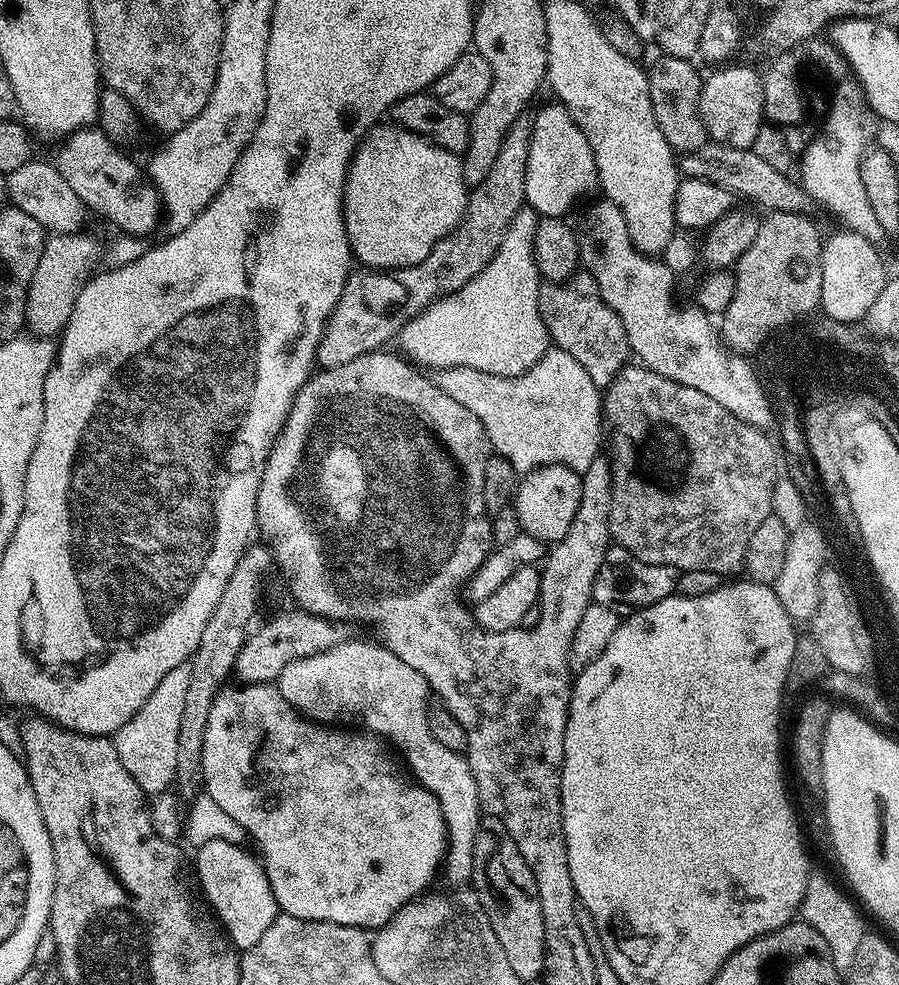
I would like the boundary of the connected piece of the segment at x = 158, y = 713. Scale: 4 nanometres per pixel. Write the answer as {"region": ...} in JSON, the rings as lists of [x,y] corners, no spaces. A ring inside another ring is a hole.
{"region":[[[191,661],[180,663],[158,682],[142,709],[114,734],[113,744],[118,758],[139,784],[145,795],[153,796],[167,791],[176,779],[178,760],[179,723],[182,722],[183,705],[186,703],[187,687],[190,686]]]}

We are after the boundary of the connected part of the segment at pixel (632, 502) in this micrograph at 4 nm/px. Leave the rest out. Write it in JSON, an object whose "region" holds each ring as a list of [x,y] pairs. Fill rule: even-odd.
{"region":[[[643,366],[624,367],[612,379],[611,384],[602,392],[602,424],[606,429],[606,448],[612,451],[610,463],[612,466],[613,481],[624,480],[624,540],[622,546],[634,558],[642,562],[650,562],[658,566],[674,566],[680,572],[686,570],[714,570],[722,578],[728,578],[731,572],[745,567],[748,558],[750,538],[754,538],[754,530],[766,522],[766,518],[773,515],[772,491],[778,479],[776,473],[776,448],[768,441],[767,431],[750,426],[742,422],[742,418],[734,418],[730,410],[718,406],[714,398],[702,394],[702,390],[694,390],[690,386],[682,386],[673,380],[662,378]]]}

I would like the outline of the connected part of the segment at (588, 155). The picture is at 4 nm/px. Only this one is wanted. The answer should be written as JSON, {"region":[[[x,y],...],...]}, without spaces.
{"region":[[[551,102],[537,116],[531,117],[532,137],[530,154],[526,158],[526,190],[524,198],[527,207],[536,211],[540,218],[564,218],[568,211],[583,196],[598,188],[594,150],[586,142],[586,134],[574,122],[570,110],[559,102]]]}

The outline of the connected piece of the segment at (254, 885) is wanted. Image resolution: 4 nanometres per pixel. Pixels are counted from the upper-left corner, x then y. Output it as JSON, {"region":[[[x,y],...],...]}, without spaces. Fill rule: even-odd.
{"region":[[[206,842],[195,849],[194,875],[208,901],[208,907],[216,913],[224,933],[237,950],[254,946],[270,930],[278,915],[274,890],[266,874],[261,857],[247,852],[247,847],[234,842]]]}

